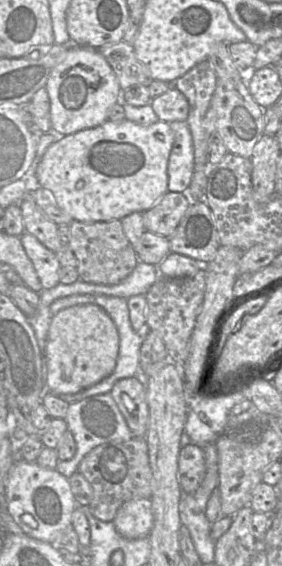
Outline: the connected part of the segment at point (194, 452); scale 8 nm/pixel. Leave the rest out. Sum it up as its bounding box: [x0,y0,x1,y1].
[178,443,205,493]

